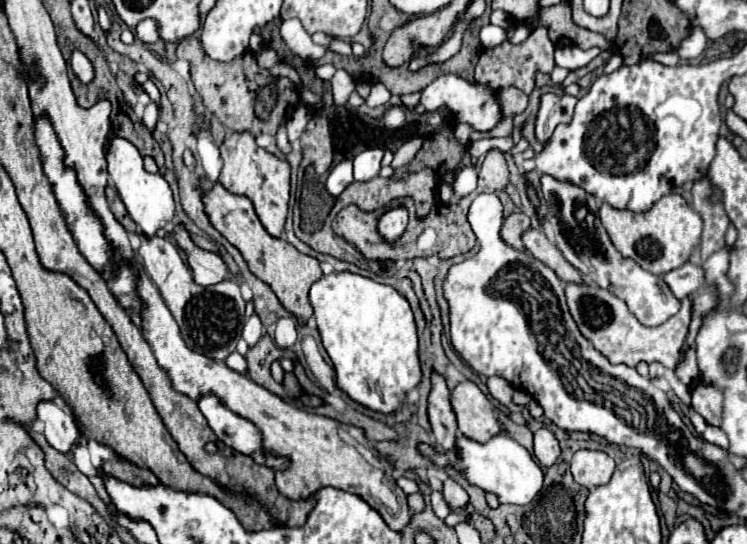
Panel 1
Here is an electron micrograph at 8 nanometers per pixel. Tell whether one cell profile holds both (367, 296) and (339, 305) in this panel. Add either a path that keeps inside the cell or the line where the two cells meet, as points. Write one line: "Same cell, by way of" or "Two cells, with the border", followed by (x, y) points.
Same cell, by way of (353, 305)

